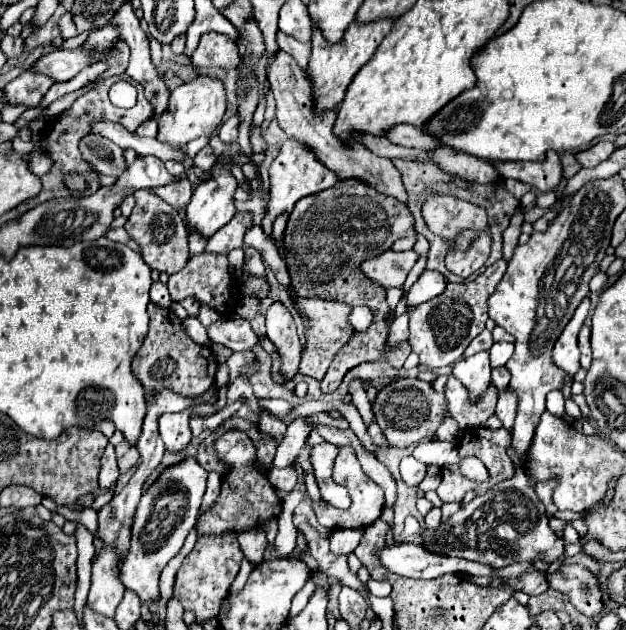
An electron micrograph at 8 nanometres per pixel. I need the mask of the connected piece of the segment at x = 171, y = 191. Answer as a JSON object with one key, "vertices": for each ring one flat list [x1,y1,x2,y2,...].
{"vertices":[[180,179,180,181,172,181,168,185,162,185,162,187,154,187,152,193,156,197,160,197,162,201,170,203,174,209,178,207,186,207,190,203,190,197,192,197,192,185,188,179]]}

